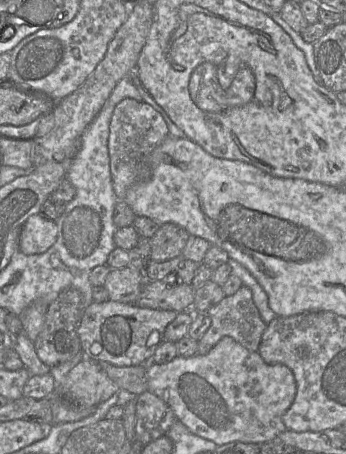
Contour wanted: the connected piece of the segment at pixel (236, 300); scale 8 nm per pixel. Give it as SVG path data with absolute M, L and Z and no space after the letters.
M243 285L234 295L225 296L207 311L207 315L211 318L211 325L198 341L198 354L207 354L223 337L234 339L249 351L258 351L267 324L261 319L247 286Z

